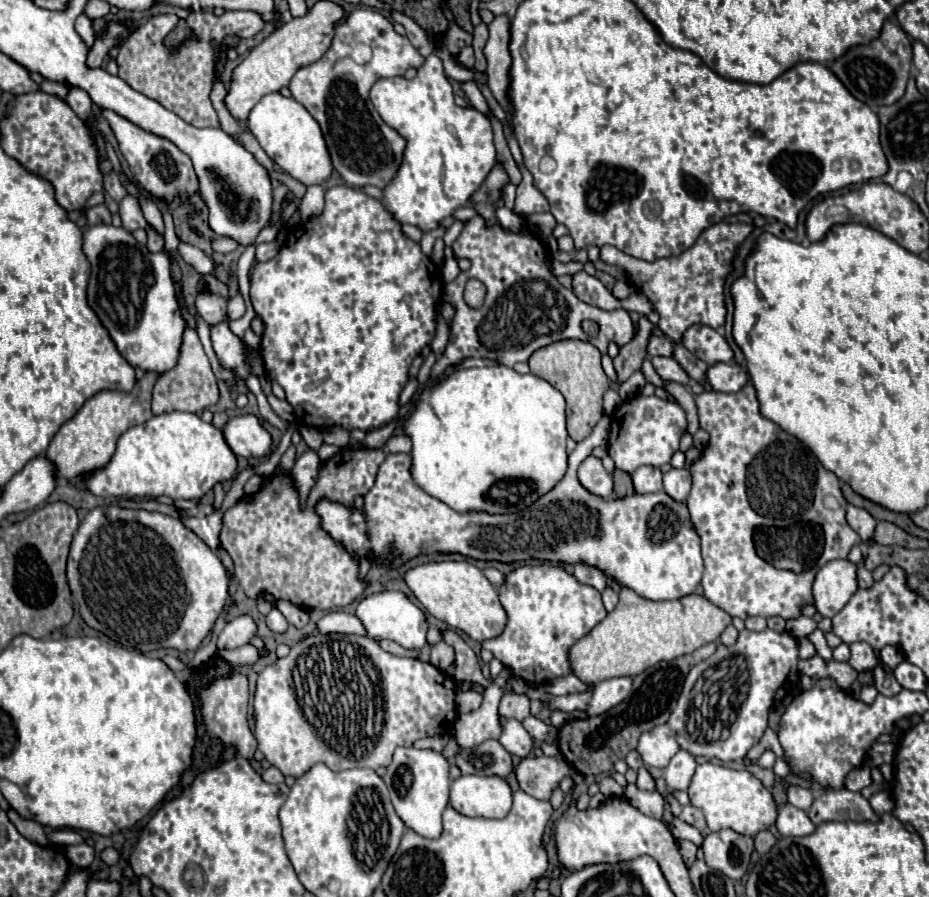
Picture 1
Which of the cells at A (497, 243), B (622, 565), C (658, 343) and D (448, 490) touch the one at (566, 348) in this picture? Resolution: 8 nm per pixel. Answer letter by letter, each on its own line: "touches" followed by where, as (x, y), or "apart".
A: touches (566, 339)
B: touches (591, 430)
C: apart
D: touches (561, 395)

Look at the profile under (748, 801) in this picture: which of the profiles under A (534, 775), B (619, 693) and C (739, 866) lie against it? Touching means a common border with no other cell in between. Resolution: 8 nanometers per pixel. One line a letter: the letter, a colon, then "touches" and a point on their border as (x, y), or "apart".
A: apart
B: apart
C: touches (733, 831)

